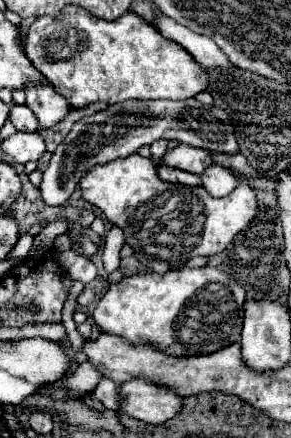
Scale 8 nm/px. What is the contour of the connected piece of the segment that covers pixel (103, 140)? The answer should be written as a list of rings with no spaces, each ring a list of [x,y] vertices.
[[[196,98],[118,102],[108,106],[106,110],[78,120],[66,134],[66,138],[58,144],[40,182],[42,200],[48,206],[64,204],[78,188],[78,182],[82,180],[82,174],[86,170],[116,158],[126,158],[156,140],[178,140],[180,144],[198,146],[222,154],[236,154],[238,148],[230,124],[220,122],[220,114],[214,112],[214,106],[204,106]]]

